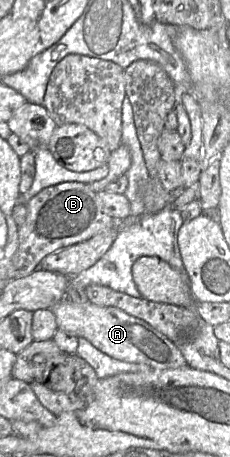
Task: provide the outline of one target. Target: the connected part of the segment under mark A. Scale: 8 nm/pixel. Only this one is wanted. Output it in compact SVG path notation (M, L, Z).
M67 297L52 309L58 329L85 338L108 356L127 363L139 363L154 369L176 369L187 366L178 346L147 322L115 307L101 307L89 301L74 303Z

